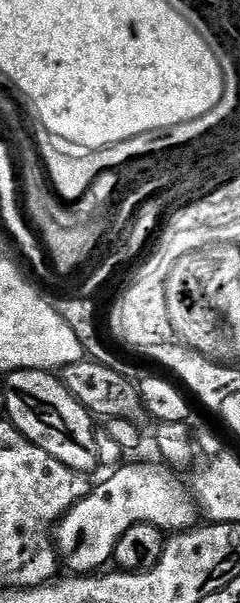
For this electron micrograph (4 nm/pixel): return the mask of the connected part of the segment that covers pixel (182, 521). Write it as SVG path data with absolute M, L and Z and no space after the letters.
M122 464L114 468L106 481L101 481L90 488L87 496L75 507L71 507L61 516L55 526L55 548L60 564L65 565L70 574L89 575L113 561L113 552L127 531L136 525L154 525L166 535L184 533L198 524L199 510L189 491L168 473L168 468L160 469L157 465Z

